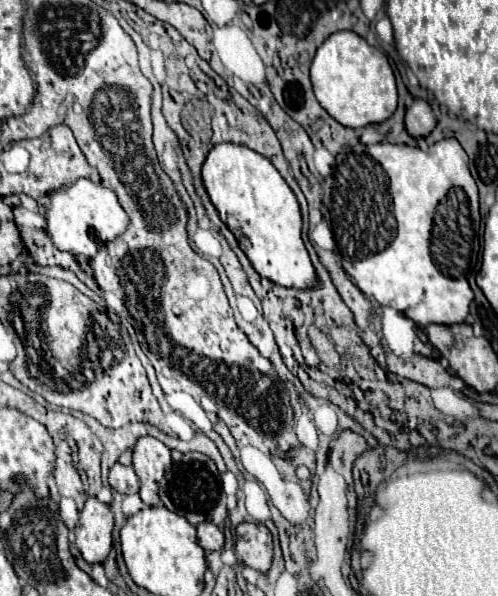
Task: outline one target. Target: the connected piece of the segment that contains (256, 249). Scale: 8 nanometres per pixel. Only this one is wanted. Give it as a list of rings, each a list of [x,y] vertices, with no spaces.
[[[218,144],[210,150],[202,166],[202,180],[222,222],[228,224],[230,218],[238,220],[240,228],[230,230],[238,240],[242,236],[248,238],[250,244],[240,246],[262,278],[298,290],[316,288],[320,284],[302,240],[300,204],[290,186],[266,156],[240,144]]]

